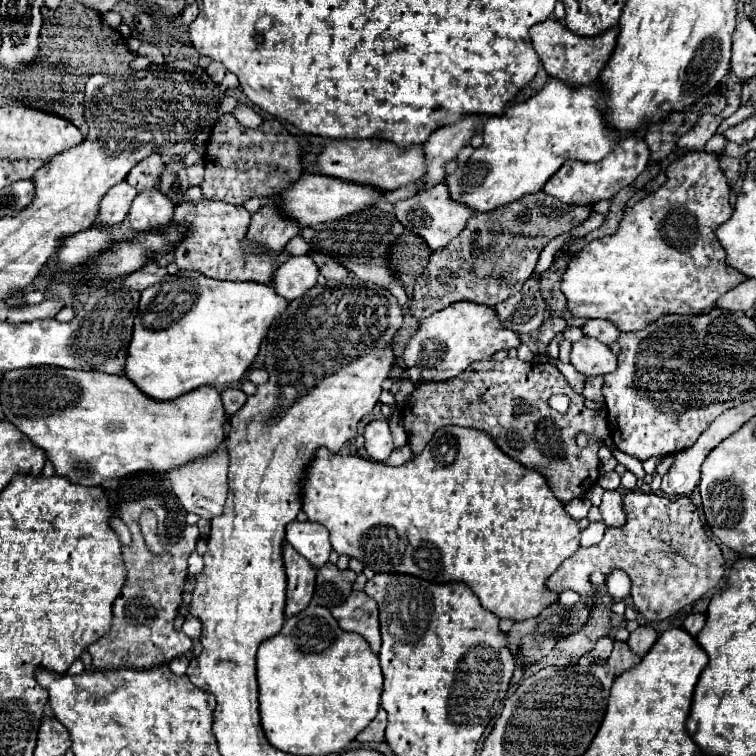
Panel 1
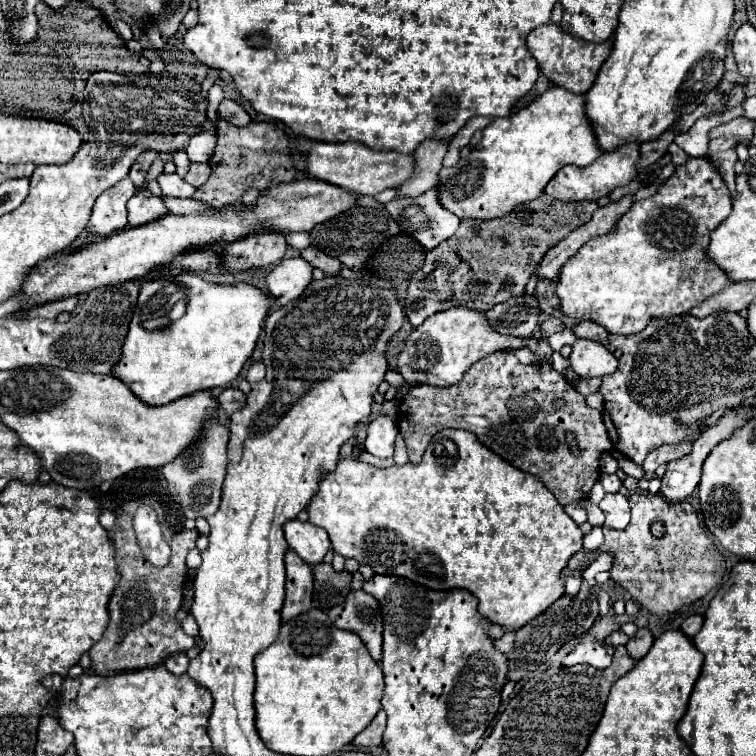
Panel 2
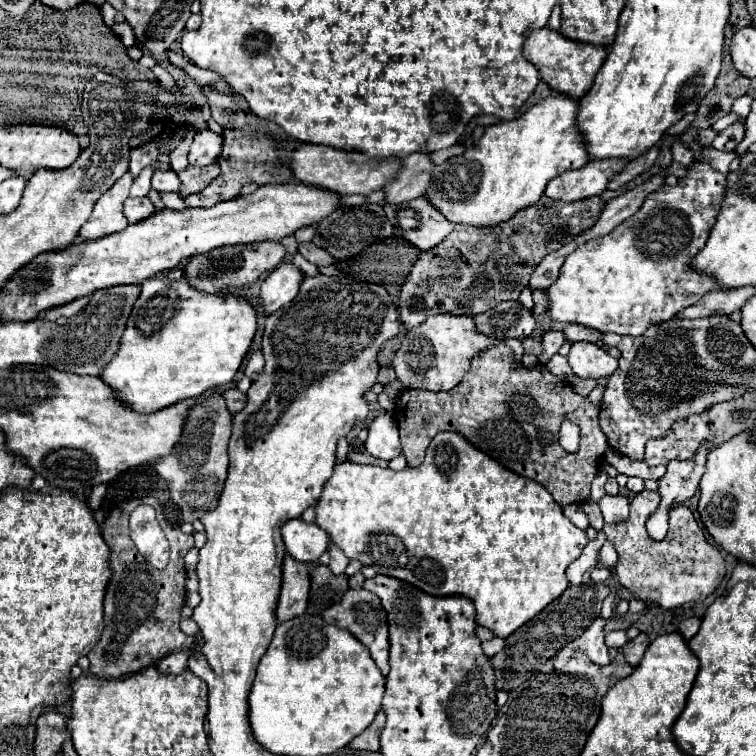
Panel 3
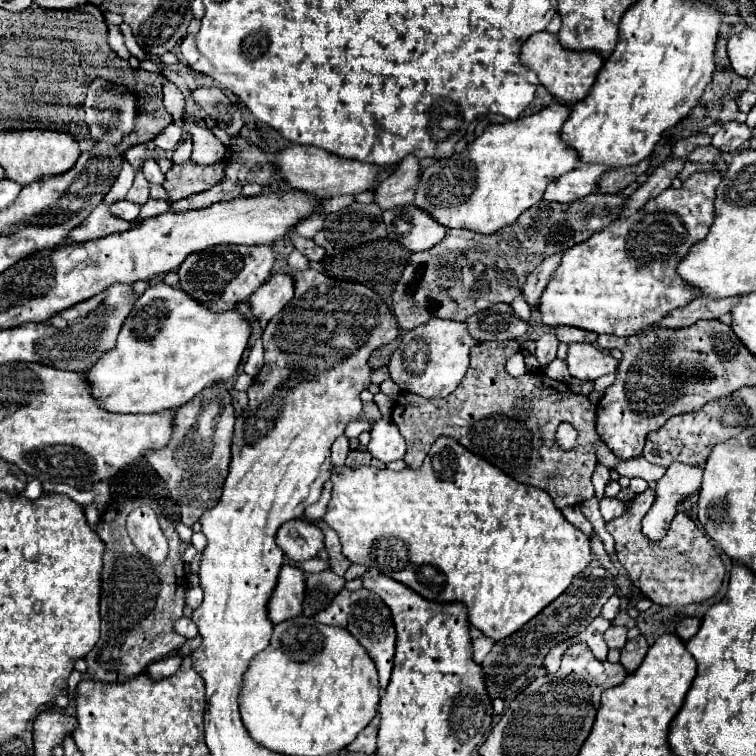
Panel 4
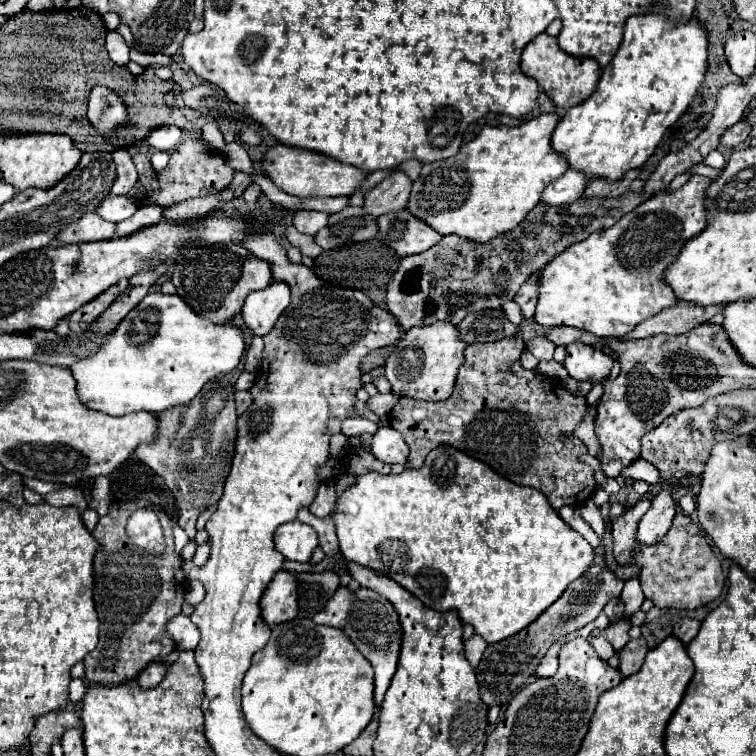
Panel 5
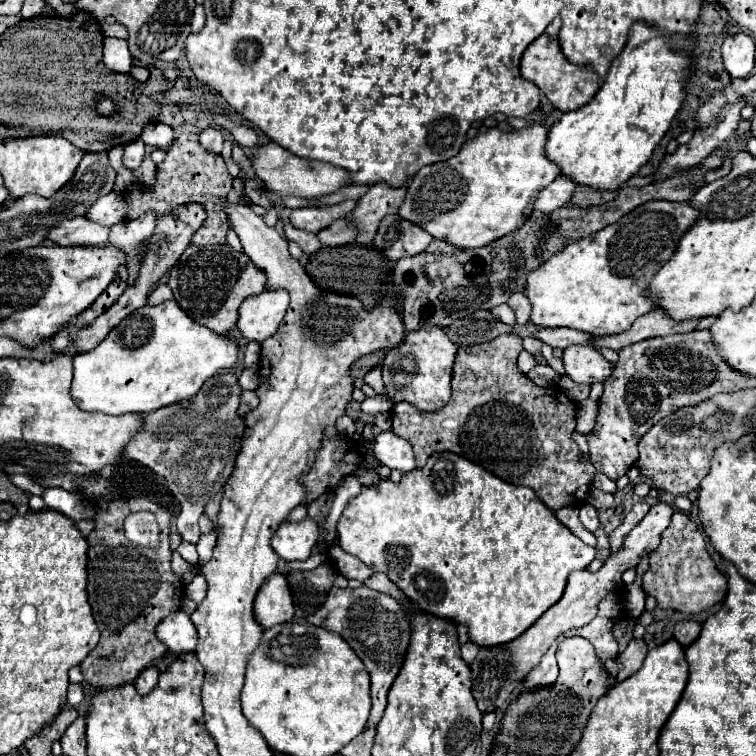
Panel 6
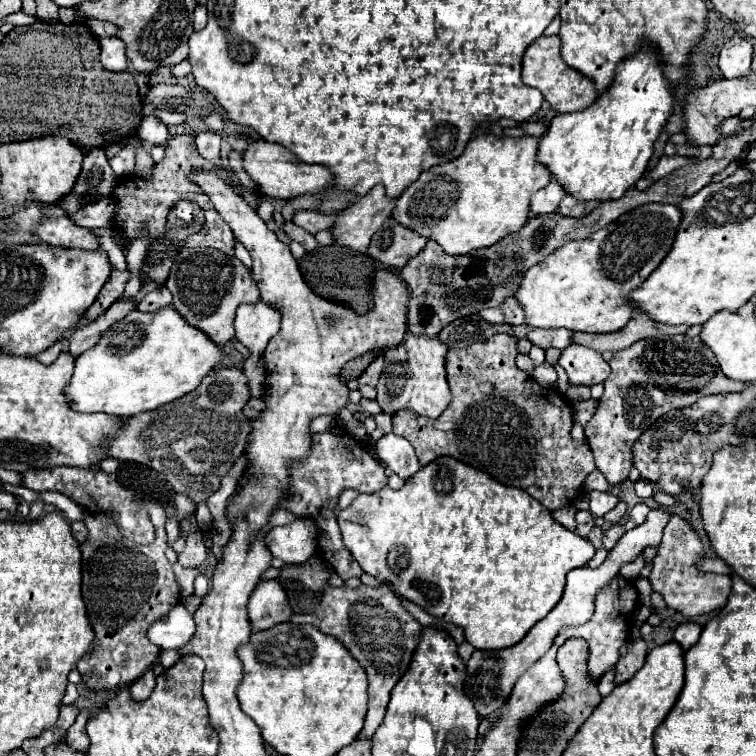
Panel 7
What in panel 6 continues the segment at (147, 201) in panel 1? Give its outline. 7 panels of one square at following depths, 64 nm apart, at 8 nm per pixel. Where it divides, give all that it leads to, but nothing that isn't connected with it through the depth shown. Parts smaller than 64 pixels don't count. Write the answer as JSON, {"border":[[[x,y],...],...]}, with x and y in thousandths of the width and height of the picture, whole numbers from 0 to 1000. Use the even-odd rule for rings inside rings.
{"border":[[[146,254],[140,259],[135,259],[132,265],[127,265],[127,270],[122,270],[122,275],[114,280],[114,286],[130,296],[138,299],[151,299],[156,294],[164,294],[169,286],[169,267],[161,257]]]}

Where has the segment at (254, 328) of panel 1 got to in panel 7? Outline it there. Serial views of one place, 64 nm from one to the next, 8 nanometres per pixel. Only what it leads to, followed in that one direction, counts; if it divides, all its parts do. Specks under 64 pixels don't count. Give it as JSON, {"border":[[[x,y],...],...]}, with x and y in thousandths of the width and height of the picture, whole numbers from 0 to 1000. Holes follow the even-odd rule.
{"border":[[[217,405],[206,413],[177,410],[161,426],[153,426],[122,463],[101,471],[101,487],[87,511],[87,524],[101,545],[138,545],[172,553],[193,542],[206,542],[214,534],[230,532],[259,516],[267,500],[278,489],[291,487],[299,474],[302,468],[294,463],[294,458],[288,458],[265,434],[251,431],[230,405]]]}

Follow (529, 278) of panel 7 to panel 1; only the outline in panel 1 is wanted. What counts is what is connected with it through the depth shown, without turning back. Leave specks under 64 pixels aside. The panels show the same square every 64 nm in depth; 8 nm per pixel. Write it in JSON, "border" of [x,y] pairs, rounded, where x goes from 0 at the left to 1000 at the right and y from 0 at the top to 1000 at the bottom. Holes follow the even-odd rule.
{"border":[[[913,201],[886,214],[881,241],[836,275],[825,278],[812,312],[783,317],[751,349],[743,365],[743,386],[751,394],[751,410],[767,421],[796,421],[812,426],[823,439],[849,437],[876,415],[929,415],[974,376],[989,370],[979,357],[963,352],[960,331],[947,315],[947,302],[968,286],[963,270],[966,246],[947,204]]]}

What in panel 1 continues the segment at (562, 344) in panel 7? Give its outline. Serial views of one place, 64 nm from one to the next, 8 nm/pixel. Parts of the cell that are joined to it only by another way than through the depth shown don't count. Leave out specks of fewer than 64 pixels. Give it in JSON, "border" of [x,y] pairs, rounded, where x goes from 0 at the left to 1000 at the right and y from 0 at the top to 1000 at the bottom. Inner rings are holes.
{"border":[[[778,423],[770,431],[770,437],[772,437],[775,444],[786,444],[788,450],[799,452],[802,458],[807,458],[810,452],[815,452],[817,444],[820,444],[820,434],[815,434],[804,423]]]}

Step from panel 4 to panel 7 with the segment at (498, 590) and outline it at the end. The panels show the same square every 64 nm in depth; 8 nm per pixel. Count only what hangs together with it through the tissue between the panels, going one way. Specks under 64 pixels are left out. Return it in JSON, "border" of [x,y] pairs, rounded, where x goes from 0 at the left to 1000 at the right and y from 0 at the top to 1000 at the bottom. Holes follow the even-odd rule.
{"border":[[[582,603],[579,608],[571,608],[566,616],[556,619],[545,632],[540,632],[534,638],[534,643],[529,648],[519,648],[516,643],[508,643],[503,651],[476,653],[458,675],[450,677],[447,696],[450,696],[450,704],[452,704],[455,722],[466,730],[466,735],[474,741],[474,746],[479,749],[479,754],[484,759],[492,759],[503,767],[519,770],[524,775],[526,786],[532,786],[542,796],[558,802],[566,812],[571,812],[571,815],[577,815],[587,823],[598,823],[598,825],[606,825],[608,831],[614,831],[616,847],[630,860],[659,860],[659,857],[669,857],[669,854],[677,854],[677,852],[688,849],[696,841],[696,836],[712,820],[717,820],[735,802],[735,796],[743,791],[746,772],[749,772],[749,759],[759,751],[775,749],[783,741],[783,735],[788,733],[788,725],[775,712],[762,709],[759,704],[754,704],[743,693],[738,693],[728,683],[728,677],[712,661],[706,661],[696,648],[688,648],[688,646],[680,646],[680,643],[667,643],[659,635],[653,635],[651,630],[640,627],[638,622],[630,622],[630,619],[614,614],[603,606],[593,606],[593,603]]]}

